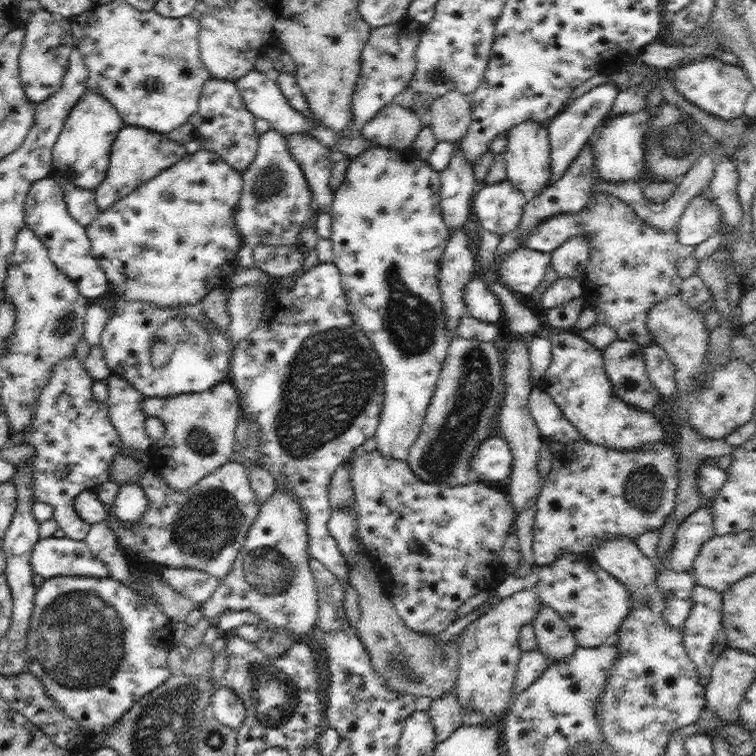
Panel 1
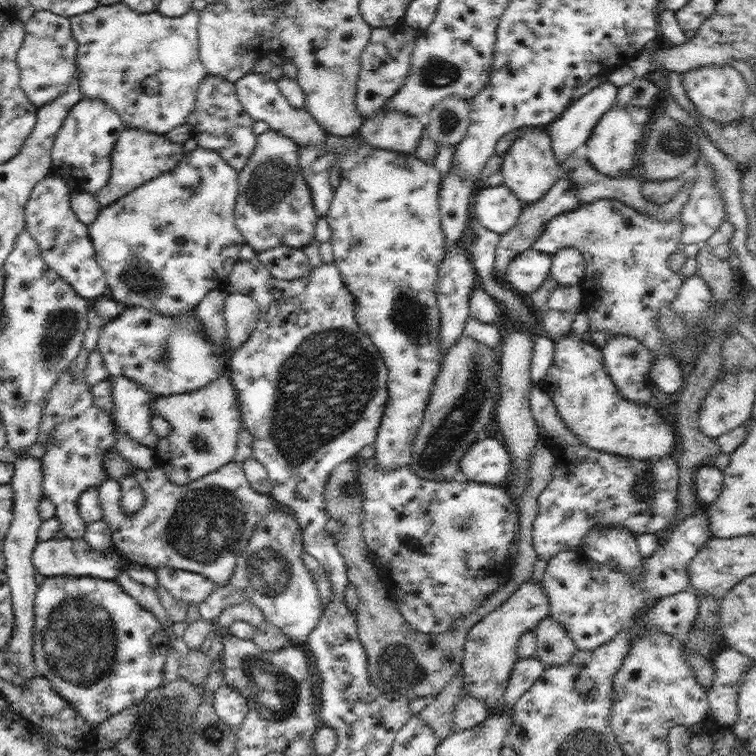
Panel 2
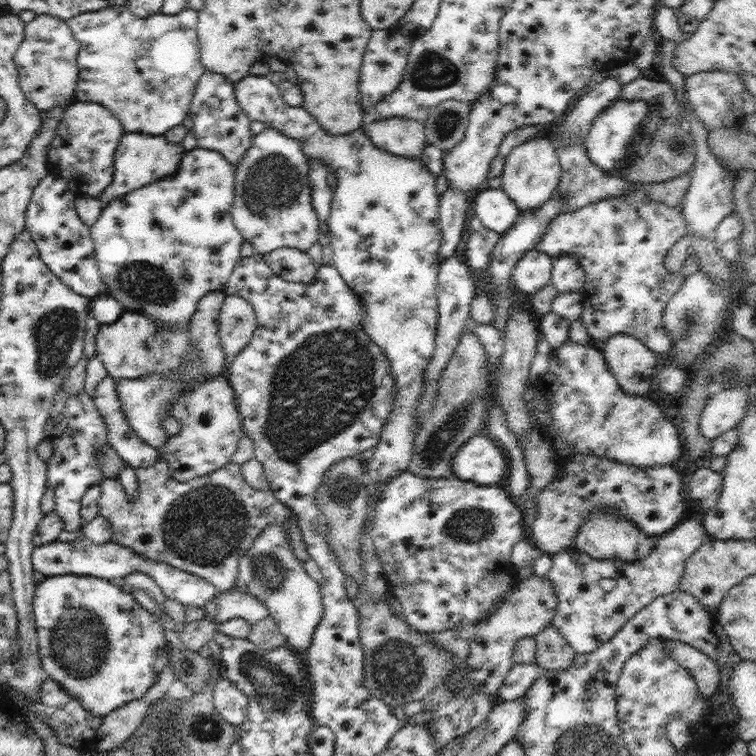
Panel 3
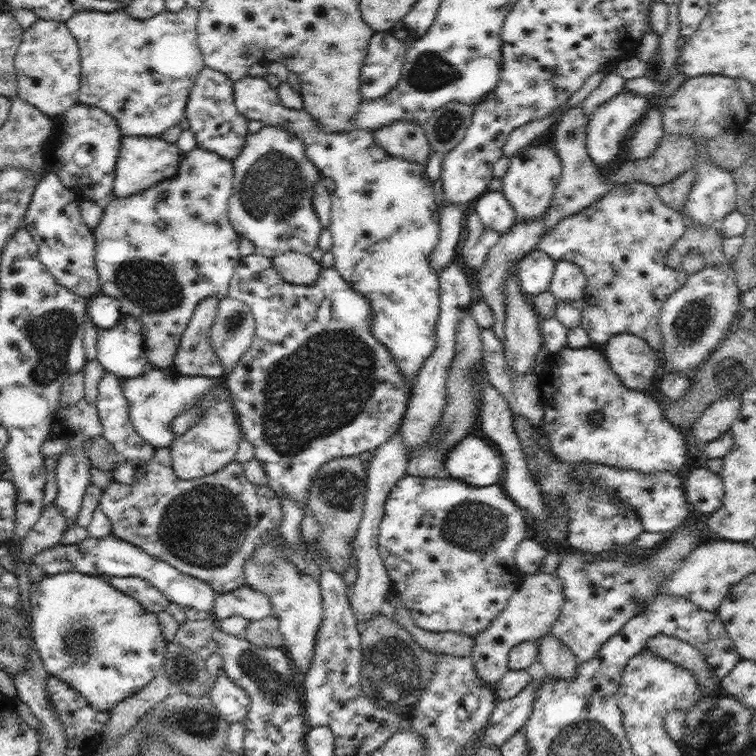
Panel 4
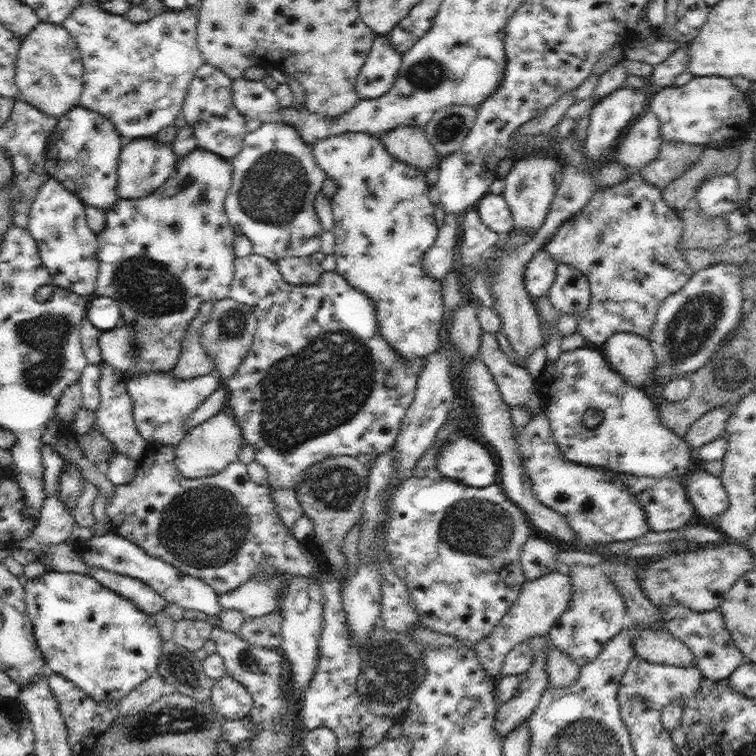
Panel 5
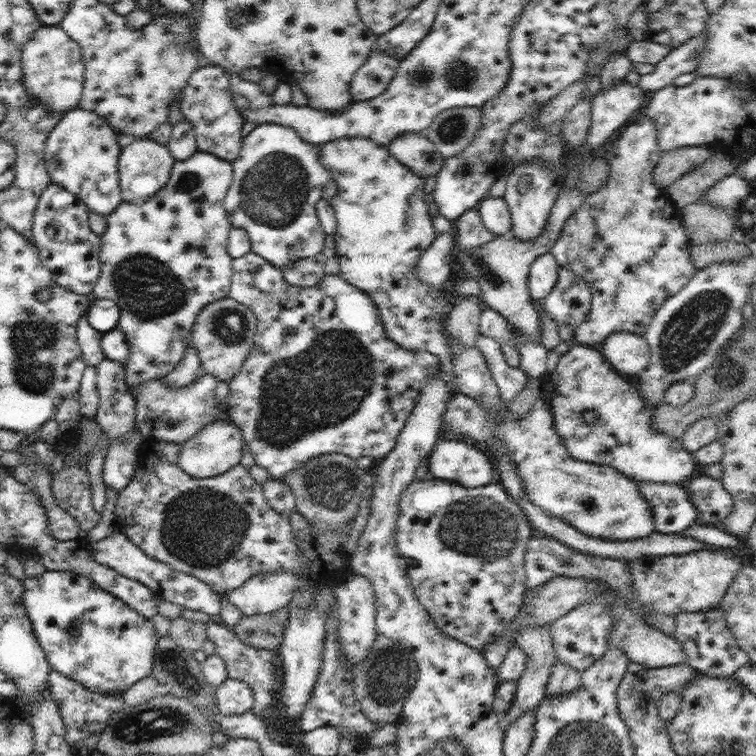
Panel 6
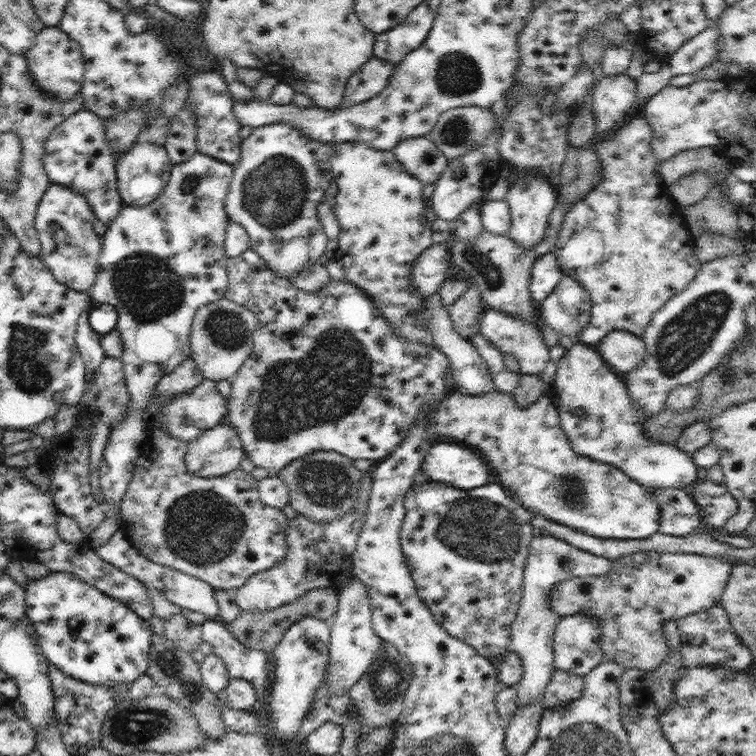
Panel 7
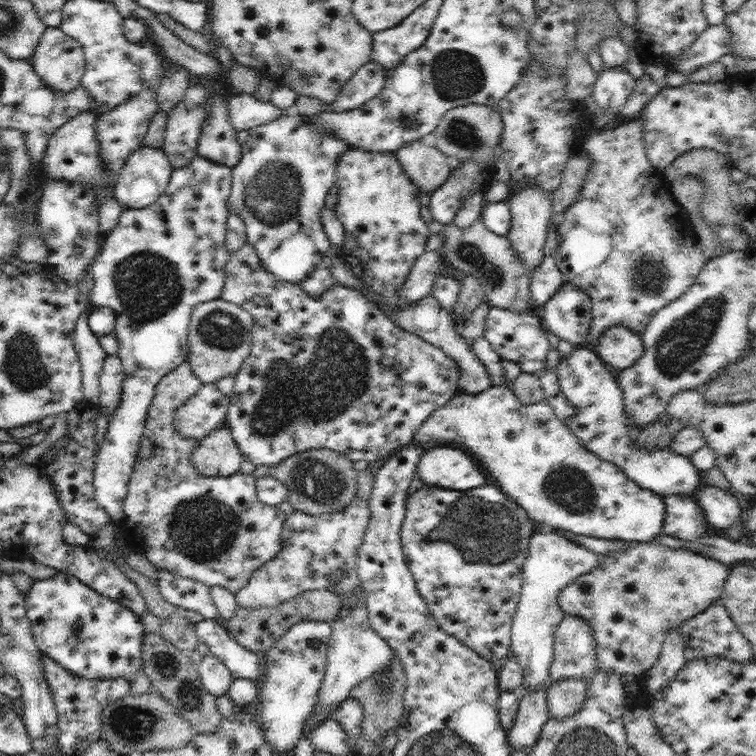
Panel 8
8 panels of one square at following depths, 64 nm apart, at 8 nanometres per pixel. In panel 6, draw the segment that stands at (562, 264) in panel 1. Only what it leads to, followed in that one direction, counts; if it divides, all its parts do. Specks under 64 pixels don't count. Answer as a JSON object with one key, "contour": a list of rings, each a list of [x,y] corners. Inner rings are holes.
{"contour":[[[559,265],[558,280],[544,300],[544,310],[560,325],[576,328],[588,317],[591,309],[590,287],[574,271]]]}

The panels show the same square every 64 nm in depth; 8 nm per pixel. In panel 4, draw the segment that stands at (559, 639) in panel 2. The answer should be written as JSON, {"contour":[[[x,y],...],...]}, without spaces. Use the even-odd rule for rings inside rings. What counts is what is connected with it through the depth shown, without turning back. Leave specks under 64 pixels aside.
{"contour":[[[551,630],[537,640],[537,645],[537,661],[546,669],[546,674],[556,679],[576,677],[578,672],[576,655],[568,646],[562,644]]]}

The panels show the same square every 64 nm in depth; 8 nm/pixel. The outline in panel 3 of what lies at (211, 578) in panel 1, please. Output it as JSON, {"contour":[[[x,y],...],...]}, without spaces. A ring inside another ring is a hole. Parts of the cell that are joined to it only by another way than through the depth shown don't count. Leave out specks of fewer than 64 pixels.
{"contour":[[[85,535],[76,538],[74,542],[52,541],[48,544],[42,544],[34,547],[31,555],[31,564],[33,570],[44,574],[46,577],[52,577],[62,574],[95,575],[105,578],[109,581],[120,580],[132,572],[144,572],[150,575],[162,592],[168,599],[178,601],[180,605],[195,606],[204,608],[204,603],[214,598],[218,594],[216,587],[210,582],[200,578],[186,570],[179,570],[174,566],[162,562],[153,562],[152,560],[136,555],[134,550],[116,544],[114,540],[108,540],[106,544],[96,544],[90,542]]]}

